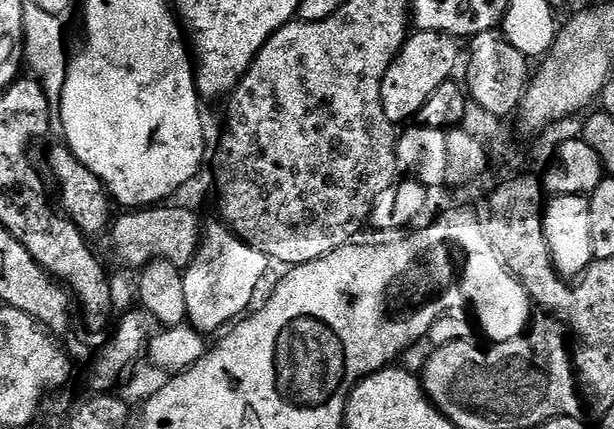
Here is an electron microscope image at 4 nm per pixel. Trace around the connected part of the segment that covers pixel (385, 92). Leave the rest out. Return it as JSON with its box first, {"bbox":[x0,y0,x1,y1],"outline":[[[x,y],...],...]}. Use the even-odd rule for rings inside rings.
{"bbox":[380,30,462,124],"outline":[[[416,30],[404,43],[404,47],[398,52],[398,56],[390,64],[386,76],[380,85],[380,106],[386,112],[386,116],[393,124],[408,124],[422,112],[422,104],[430,100],[430,96],[442,84],[446,84],[453,77],[456,70],[456,61],[461,61],[462,50],[459,50],[457,39],[451,38],[442,32],[430,32],[429,30]]]}

